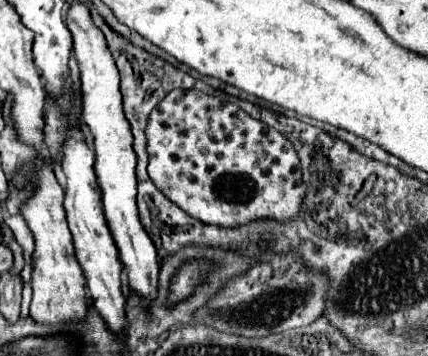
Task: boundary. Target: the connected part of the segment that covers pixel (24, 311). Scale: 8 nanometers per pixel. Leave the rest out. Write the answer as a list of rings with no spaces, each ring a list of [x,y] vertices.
[[[26,283],[23,285],[22,290],[22,300],[21,300],[21,311],[20,316],[22,318],[27,318],[29,316],[29,308],[32,300],[32,287],[31,283]]]

